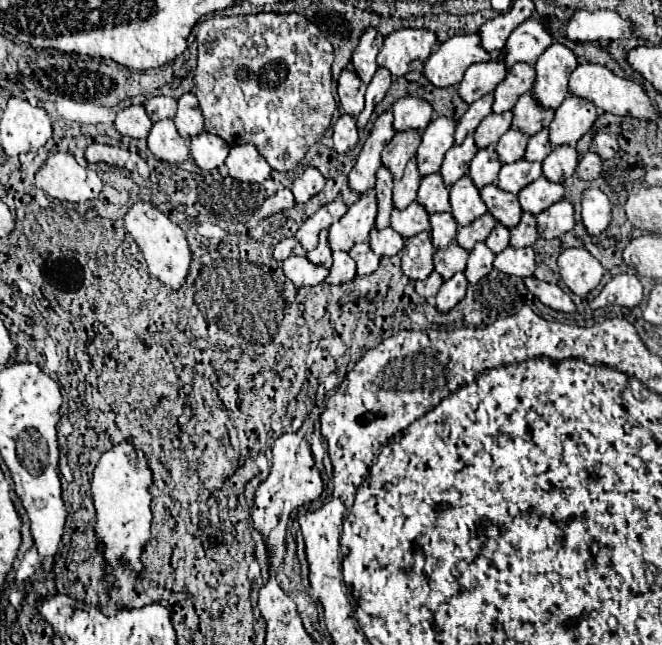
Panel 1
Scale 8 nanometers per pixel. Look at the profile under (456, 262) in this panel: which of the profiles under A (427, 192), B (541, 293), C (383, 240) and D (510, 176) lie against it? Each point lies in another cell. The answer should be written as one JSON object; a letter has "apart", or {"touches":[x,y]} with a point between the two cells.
{"A":"apart","B":"apart","C":"apart","D":"apart"}

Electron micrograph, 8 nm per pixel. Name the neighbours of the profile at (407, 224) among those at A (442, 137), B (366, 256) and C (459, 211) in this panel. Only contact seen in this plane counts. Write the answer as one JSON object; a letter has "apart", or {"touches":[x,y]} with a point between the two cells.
{"A":"apart","B":"apart","C":"apart"}

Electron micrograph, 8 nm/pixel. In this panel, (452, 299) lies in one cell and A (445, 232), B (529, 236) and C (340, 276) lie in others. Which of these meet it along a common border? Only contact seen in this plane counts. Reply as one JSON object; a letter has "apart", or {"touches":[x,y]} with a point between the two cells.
{"A":"apart","B":"apart","C":"apart"}

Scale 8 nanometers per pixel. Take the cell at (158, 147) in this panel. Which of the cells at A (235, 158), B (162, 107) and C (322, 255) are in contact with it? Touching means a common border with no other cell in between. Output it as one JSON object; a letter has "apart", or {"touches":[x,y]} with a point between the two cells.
{"A":"apart","B":{"touches":[164,118]},"C":"apart"}

